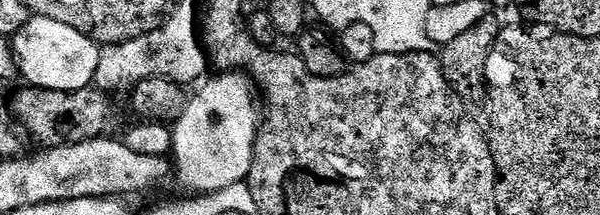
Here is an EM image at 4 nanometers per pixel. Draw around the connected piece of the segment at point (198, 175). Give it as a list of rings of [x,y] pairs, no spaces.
[[[230,71],[225,75],[214,76],[218,77],[211,76],[201,86],[203,89],[187,100],[186,109],[172,125],[172,161],[176,166],[176,177],[178,173],[183,187],[191,189],[189,192],[194,195],[220,191],[224,187],[232,187],[232,183],[246,181],[254,162],[254,144],[258,138],[260,124],[260,105],[256,100],[255,86],[242,71]]]

